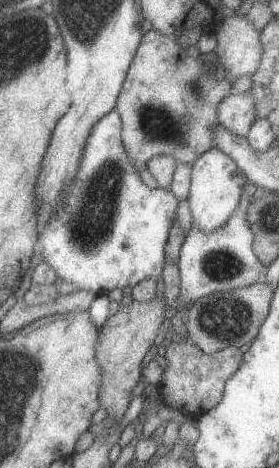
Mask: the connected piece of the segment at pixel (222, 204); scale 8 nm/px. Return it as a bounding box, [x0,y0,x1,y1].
[190,147,250,232]

